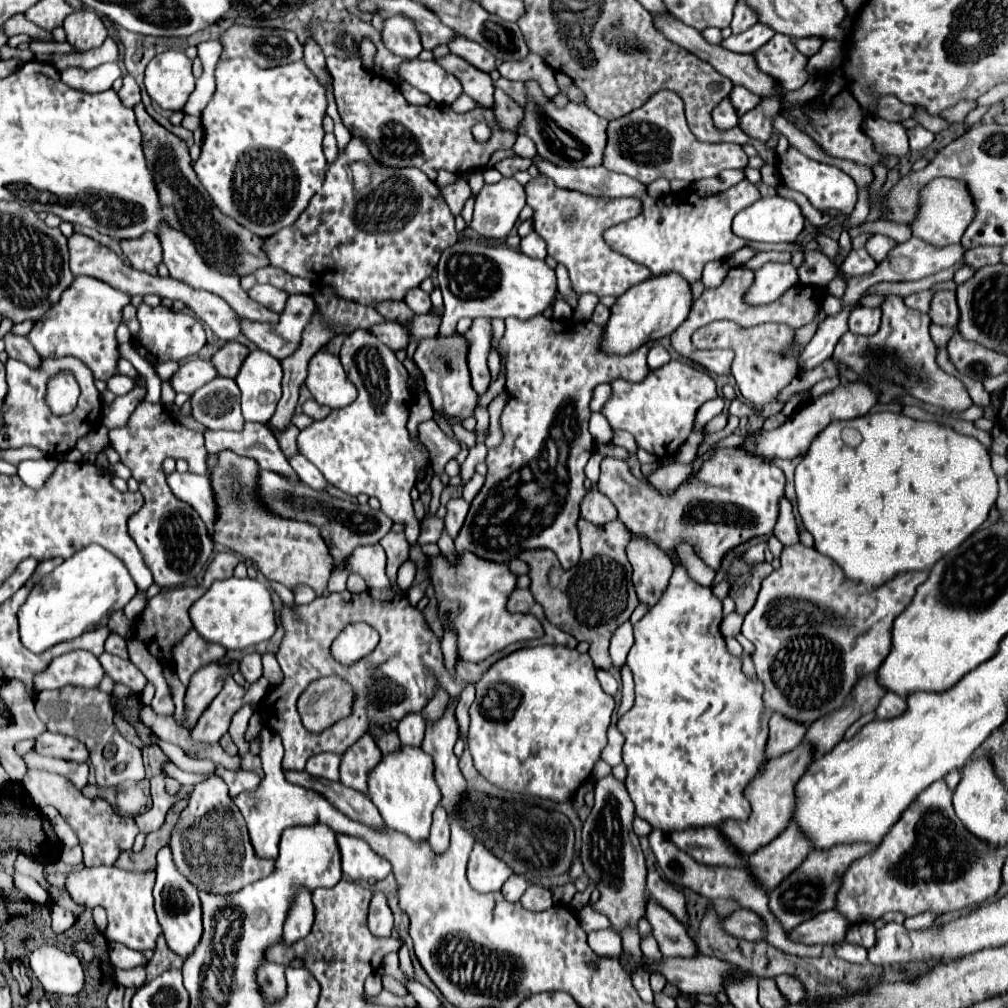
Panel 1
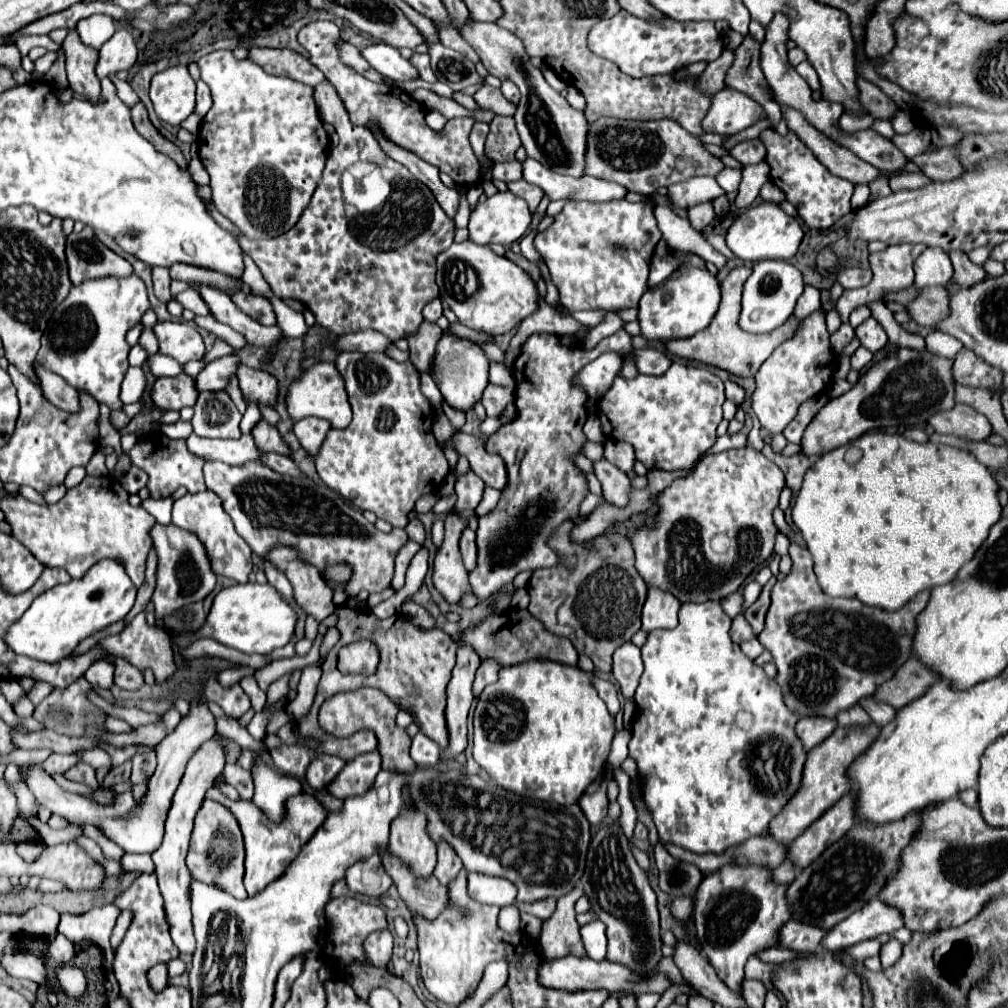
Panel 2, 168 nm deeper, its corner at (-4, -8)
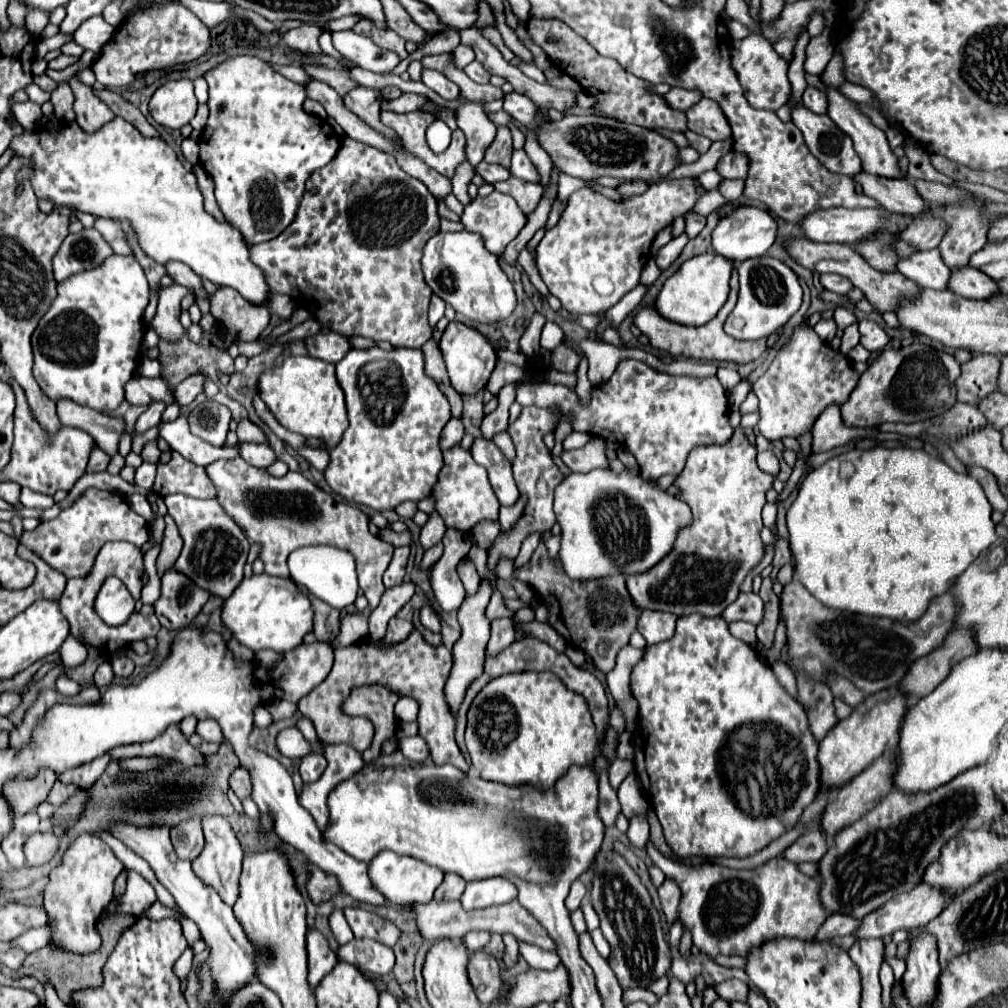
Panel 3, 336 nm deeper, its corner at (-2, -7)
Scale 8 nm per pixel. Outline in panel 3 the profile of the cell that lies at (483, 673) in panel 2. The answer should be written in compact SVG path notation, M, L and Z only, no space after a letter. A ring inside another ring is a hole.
M495 618L491 622L491 640L487 644L487 652L493 656L515 642L515 626L511 618Z

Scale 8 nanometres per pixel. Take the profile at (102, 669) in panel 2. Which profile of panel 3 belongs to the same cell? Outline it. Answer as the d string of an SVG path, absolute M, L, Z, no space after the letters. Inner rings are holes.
M109 662L101 664L101 666L95 670L93 680L95 680L95 686L97 686L97 688L109 686L109 684L113 682L113 670L111 670L111 664L109 664Z

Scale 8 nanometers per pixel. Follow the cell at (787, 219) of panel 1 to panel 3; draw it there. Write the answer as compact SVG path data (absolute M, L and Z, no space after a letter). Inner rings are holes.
M739 206L729 216L719 220L719 224L711 234L711 246L717 254L735 262L743 262L749 258L763 256L773 246L775 236L777 236L777 222L771 218L769 212L757 206Z

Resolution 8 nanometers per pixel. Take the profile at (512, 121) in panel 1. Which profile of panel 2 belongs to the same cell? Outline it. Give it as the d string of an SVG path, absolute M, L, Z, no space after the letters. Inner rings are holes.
M495 115L491 121L491 131L487 135L485 153L491 157L491 161L513 161L515 151L521 147L515 121L513 117Z

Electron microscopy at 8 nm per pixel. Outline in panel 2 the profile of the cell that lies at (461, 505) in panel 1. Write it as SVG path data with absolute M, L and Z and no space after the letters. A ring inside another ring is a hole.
M465 527L465 531L461 533L459 549L463 555L463 565L469 571L471 567L475 567L475 531L471 527Z

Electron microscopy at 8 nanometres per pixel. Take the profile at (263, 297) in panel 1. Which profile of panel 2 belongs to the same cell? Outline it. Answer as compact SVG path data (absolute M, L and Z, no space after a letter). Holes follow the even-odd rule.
M239 293L233 301L235 301L235 305L239 305L239 309L243 309L243 313L253 317L255 321L259 321L263 325L275 325L277 323L277 315L275 315L275 311L267 299Z

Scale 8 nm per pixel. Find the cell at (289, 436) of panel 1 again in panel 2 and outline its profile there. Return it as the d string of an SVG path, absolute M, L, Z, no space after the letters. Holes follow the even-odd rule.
M267 421L257 423L257 427L253 429L253 437L255 437L255 443L259 443L259 449L263 453L279 453L279 455L289 455L291 453L289 445L283 441L277 427L269 425Z

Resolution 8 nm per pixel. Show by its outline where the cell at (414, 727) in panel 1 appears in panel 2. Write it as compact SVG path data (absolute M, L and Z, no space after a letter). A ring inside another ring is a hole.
M419 731L411 743L411 759L417 765L435 765L439 761L439 745Z

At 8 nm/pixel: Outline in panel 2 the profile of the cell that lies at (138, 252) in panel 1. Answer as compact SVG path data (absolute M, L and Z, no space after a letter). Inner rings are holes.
M151 267L151 277L153 277L153 289L155 289L157 299L167 303L171 299L171 293L169 293L169 283L171 283L169 269L167 267Z

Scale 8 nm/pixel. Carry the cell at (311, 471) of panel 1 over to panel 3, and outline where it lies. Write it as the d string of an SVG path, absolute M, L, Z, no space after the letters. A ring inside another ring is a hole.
M239 442L239 456L257 466L257 468L265 468L269 464L275 462L275 454L267 444L249 444L249 442Z

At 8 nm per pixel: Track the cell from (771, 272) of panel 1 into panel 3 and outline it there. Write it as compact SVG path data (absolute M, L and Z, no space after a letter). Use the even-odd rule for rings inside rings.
M771 256L751 258L737 264L739 272L739 298L733 312L727 316L723 330L735 340L759 340L771 336L779 326L785 326L787 320L799 310L803 290L799 286L797 274L785 266L781 260Z

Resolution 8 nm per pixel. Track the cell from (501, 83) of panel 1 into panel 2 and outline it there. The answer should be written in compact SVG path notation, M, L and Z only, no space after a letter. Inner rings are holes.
M483 85L475 95L475 101L479 103L481 109L489 109L493 113L499 113L499 115L513 115L517 105L507 101L501 93L501 89L497 87L491 87L491 85Z

